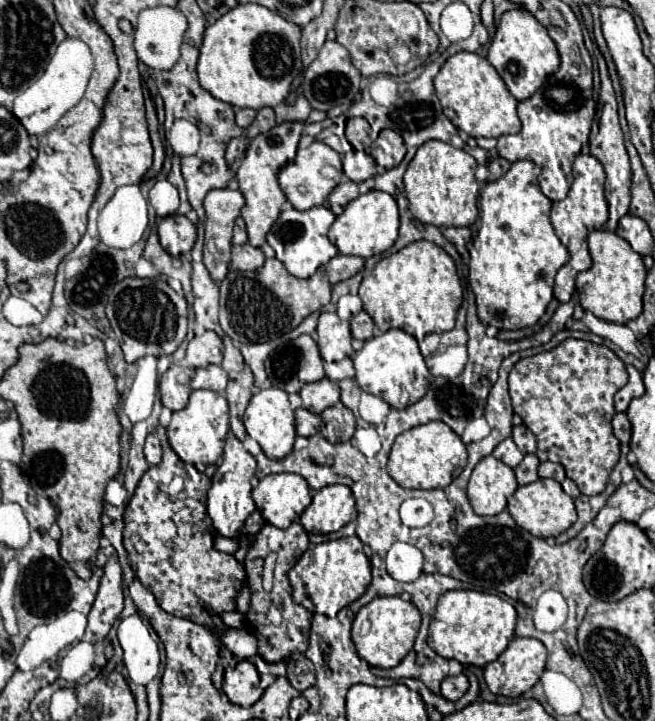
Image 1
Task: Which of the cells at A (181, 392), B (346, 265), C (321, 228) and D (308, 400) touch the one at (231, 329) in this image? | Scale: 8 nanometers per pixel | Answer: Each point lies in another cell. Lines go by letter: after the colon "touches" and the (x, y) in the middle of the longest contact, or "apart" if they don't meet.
A: apart
B: touches (327, 275)
C: touches (293, 274)
D: apart

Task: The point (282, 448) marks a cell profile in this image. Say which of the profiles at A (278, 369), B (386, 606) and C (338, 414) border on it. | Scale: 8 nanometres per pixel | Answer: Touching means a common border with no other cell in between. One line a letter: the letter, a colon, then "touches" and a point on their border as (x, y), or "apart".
A: touches (281, 388)
B: apart
C: apart

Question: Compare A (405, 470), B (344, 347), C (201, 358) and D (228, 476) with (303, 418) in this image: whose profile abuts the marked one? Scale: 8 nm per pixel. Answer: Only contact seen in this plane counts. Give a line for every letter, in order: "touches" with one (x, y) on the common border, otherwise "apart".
A: apart
B: apart
C: apart
D: apart

